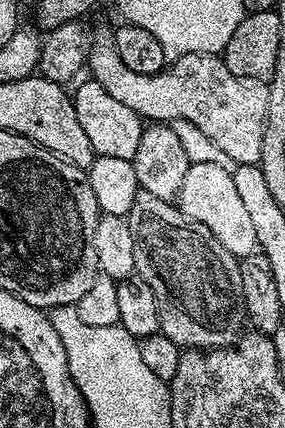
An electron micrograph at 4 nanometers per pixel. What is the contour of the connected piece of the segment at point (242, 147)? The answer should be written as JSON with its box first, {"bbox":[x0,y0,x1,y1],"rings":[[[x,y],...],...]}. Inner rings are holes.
{"bbox":[87,41,269,165],"rings":[[[105,41],[102,47],[97,47],[97,45],[90,46],[87,67],[91,72],[92,78],[96,79],[99,85],[103,85],[103,89],[107,89],[107,93],[111,93],[111,97],[116,97],[122,105],[127,105],[127,109],[131,109],[136,115],[140,115],[142,120],[173,121],[169,119],[182,119],[183,122],[190,123],[203,138],[210,139],[210,141],[226,155],[226,157],[224,156],[226,160],[234,159],[234,164],[237,165],[260,164],[261,154],[263,153],[263,129],[267,121],[267,97],[269,96],[269,85],[266,80],[252,79],[251,77],[235,77],[235,73],[231,73],[231,69],[227,69],[224,58],[215,55],[200,55],[199,53],[191,53],[190,55],[184,55],[183,57],[174,59],[166,66],[165,70],[155,73],[154,75],[131,73],[131,69],[127,69],[127,65],[123,65],[123,61],[119,58],[119,53],[115,53],[115,45],[112,41]]]}

